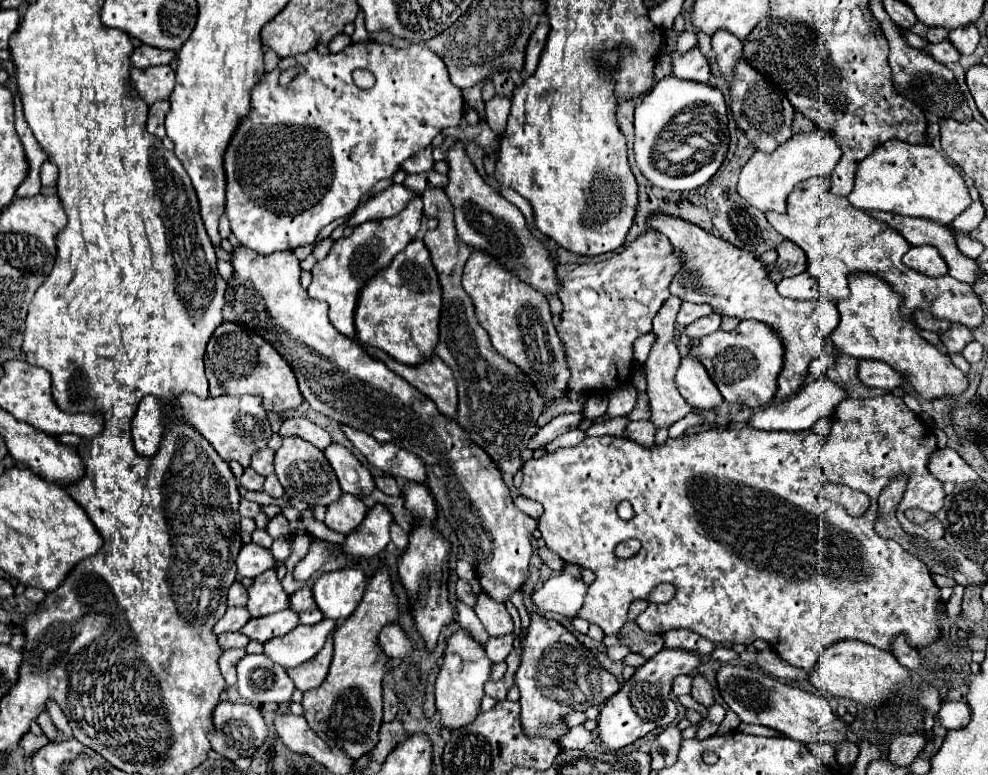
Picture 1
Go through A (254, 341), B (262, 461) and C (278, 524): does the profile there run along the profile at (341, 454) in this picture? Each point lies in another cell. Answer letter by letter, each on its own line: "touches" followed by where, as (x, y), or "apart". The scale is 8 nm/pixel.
A: apart
B: apart
C: apart

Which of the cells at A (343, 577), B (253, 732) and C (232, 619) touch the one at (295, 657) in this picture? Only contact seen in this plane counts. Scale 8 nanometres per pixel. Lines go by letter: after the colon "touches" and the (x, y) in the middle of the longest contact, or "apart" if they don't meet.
A: touches (331, 618)
B: apart
C: apart

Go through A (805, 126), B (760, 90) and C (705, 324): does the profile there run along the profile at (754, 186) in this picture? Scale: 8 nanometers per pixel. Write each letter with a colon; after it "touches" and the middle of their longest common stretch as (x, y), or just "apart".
A: touches (804, 132)
B: touches (775, 148)
C: apart

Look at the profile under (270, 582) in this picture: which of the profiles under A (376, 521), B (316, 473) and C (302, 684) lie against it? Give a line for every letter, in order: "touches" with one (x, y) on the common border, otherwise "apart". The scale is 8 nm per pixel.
A: apart
B: apart
C: apart

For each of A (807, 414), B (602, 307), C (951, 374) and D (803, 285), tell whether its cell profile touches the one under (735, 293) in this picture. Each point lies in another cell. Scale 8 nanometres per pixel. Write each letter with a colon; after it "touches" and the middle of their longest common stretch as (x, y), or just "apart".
A: touches (796, 392)
B: touches (673, 253)
C: touches (838, 319)
D: touches (794, 298)

